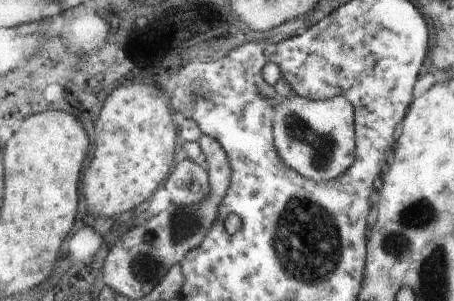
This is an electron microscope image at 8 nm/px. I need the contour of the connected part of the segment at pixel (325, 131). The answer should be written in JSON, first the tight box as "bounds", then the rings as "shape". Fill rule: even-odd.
{"bounds":[274,94,356,182],"shape":[[[294,94],[275,107],[274,143],[284,164],[316,182],[338,178],[351,167],[356,156],[356,136],[352,104],[348,96],[336,100],[313,101]]]}

